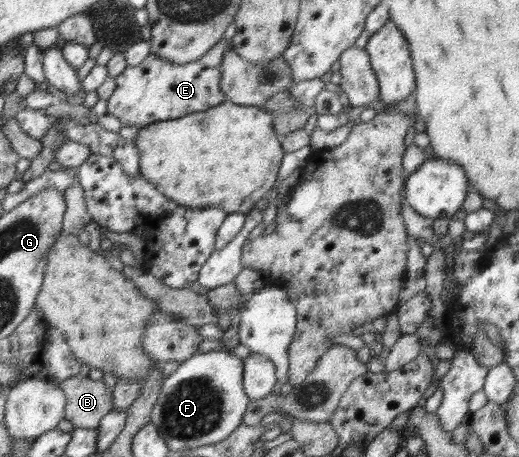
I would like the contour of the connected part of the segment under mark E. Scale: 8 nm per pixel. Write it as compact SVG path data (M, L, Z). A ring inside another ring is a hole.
M224 36L208 49L198 60L178 64L150 53L136 66L126 67L115 76L115 89L106 100L107 113L114 114L121 126L136 126L138 129L163 120L174 120L193 112L214 108L227 100L220 88L220 65L227 50Z

